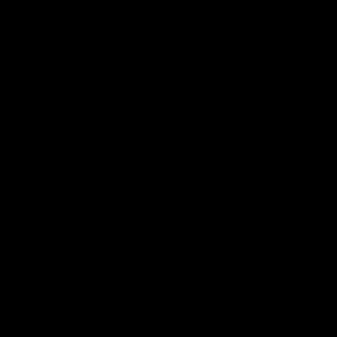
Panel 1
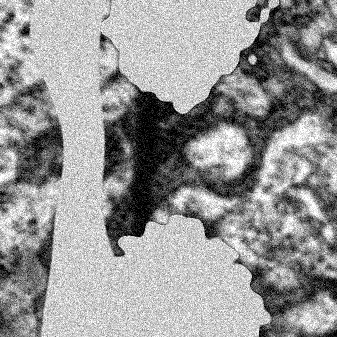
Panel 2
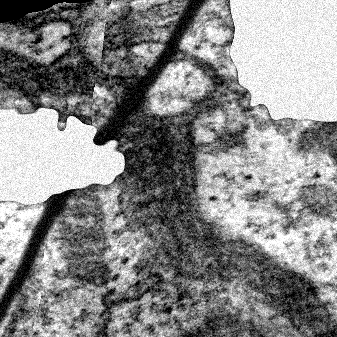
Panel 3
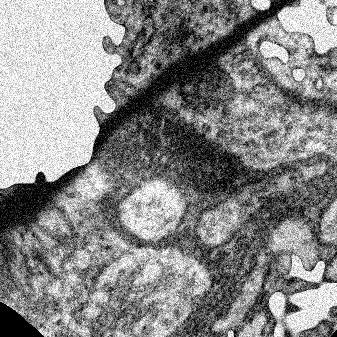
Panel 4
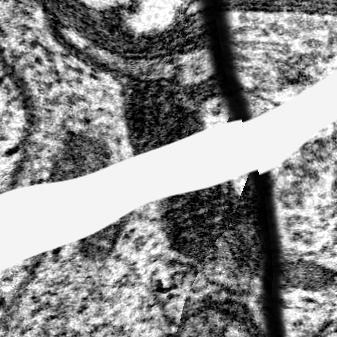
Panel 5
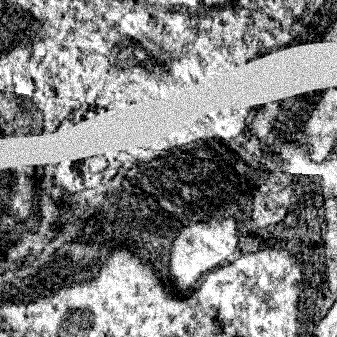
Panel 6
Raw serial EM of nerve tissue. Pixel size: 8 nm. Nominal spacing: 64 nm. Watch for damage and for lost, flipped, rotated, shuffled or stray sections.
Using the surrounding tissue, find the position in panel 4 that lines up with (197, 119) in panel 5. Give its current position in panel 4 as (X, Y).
(168, 194)

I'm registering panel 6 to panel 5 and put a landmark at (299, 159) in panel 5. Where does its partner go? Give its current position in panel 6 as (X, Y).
(198, 311)

